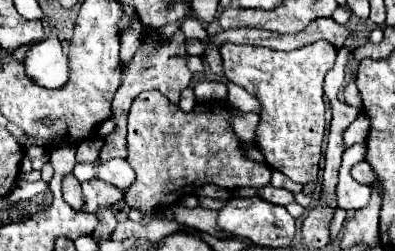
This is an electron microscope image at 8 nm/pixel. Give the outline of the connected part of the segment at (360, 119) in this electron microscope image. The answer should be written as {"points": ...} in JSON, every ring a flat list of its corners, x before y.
{"points":[[366,115,358,116,357,119,343,133,345,150,355,143,364,142,370,128,370,119]]}

